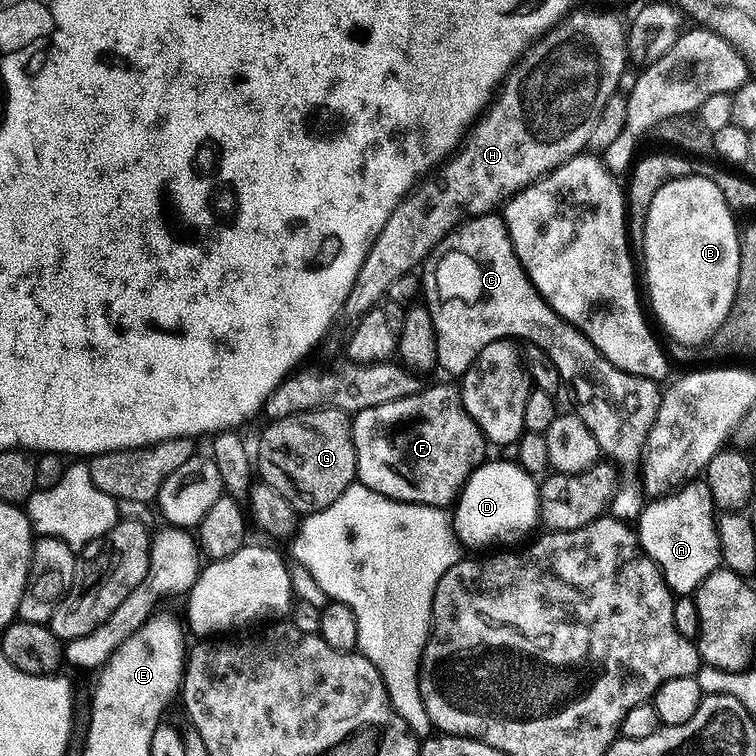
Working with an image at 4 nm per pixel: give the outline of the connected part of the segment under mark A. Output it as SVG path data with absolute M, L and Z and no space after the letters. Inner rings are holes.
M702 480L683 483L676 491L649 501L636 520L640 547L657 565L675 595L691 595L716 568L721 567L722 536L710 490Z

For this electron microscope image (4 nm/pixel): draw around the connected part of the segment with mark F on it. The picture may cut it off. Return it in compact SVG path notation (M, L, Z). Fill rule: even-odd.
M436 384L433 388L427 388L413 396L386 402L382 406L370 406L370 410L362 410L351 417L356 474L359 483L378 494L389 496L391 500L444 508L459 497L460 489L464 487L473 470L485 463L486 441L484 431L464 409L464 399L460 396L459 387Z

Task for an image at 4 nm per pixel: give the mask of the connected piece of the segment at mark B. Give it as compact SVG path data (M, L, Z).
M687 176L666 182L666 186L662 186L662 190L658 190L652 201L648 203L648 213L644 219L644 235L642 237L644 276L648 279L648 296L652 299L652 308L656 311L661 326L668 331L667 339L669 341L703 346L702 344L706 343L716 331L719 333L725 327L738 286L740 232L738 231L738 224L736 228L735 218L737 219L733 209L729 208L728 203L722 198L722 190L718 190L718 186L714 186L714 182L710 182L705 176Z

